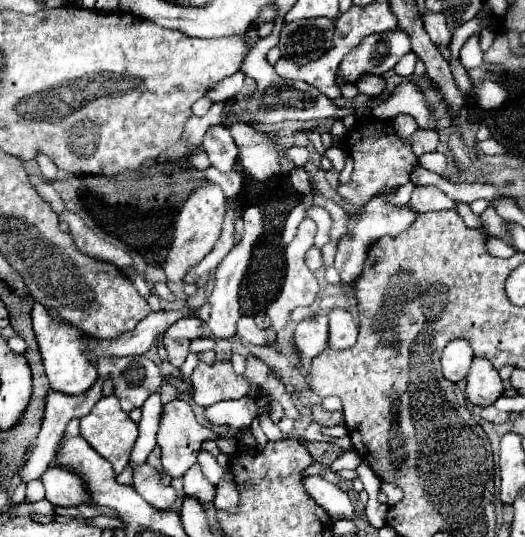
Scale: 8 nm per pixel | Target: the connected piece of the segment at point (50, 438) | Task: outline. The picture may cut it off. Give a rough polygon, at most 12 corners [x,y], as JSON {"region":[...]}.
{"region":[[102,378],[78,396],[48,392],[32,454],[20,476],[40,478],[74,418],[102,398]]}

